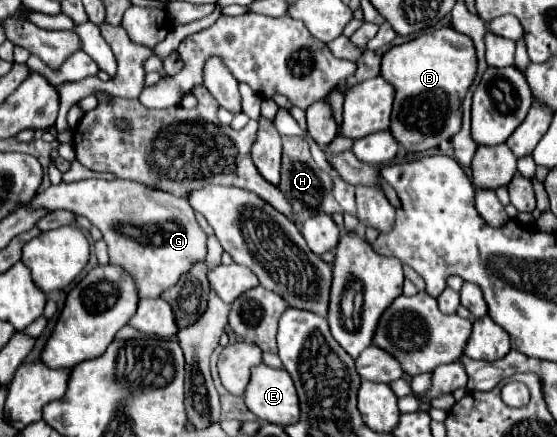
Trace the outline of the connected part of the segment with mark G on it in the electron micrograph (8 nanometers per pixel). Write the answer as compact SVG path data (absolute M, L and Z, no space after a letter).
M81 180L61 182L39 192L29 204L31 208L71 210L91 220L103 234L109 248L109 262L121 266L133 280L139 298L159 298L167 288L175 286L193 264L207 258L207 234L195 220L195 212L187 198L169 196L155 188L131 180Z

